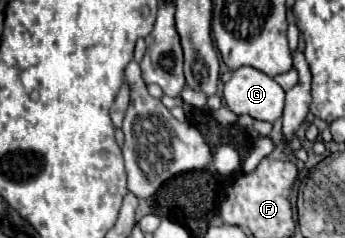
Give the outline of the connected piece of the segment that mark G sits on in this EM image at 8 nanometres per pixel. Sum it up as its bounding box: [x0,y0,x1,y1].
[224,66,284,122]

